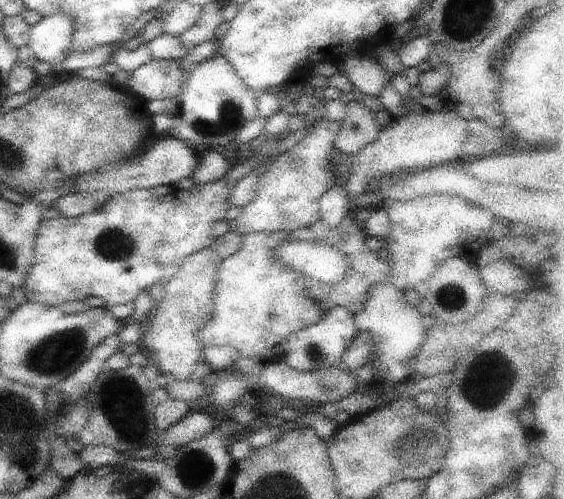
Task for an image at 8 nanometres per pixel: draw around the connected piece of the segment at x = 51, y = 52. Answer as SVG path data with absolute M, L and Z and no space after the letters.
M64 12L43 17L29 34L28 46L39 61L59 67L68 56L72 56L74 18Z

